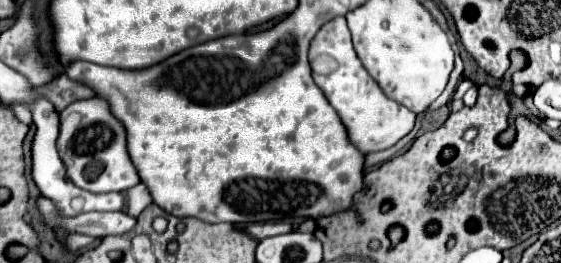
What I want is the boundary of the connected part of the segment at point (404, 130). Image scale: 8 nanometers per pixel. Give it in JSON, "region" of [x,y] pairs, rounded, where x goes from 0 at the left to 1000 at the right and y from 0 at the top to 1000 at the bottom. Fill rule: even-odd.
{"region":[[[601,61],[586,76],[554,152],[554,205],[583,205],[601,228],[601,266],[583,289],[558,289],[561,319],[576,342],[586,395],[601,418],[611,471],[622,494],[626,540],[651,586],[697,563],[708,548],[722,510],[729,510],[740,479],[740,433],[722,411],[718,395],[690,373],[676,319],[658,289],[643,228],[636,221],[629,167],[626,167],[626,122],[619,106],[619,76],[611,61]]]}

